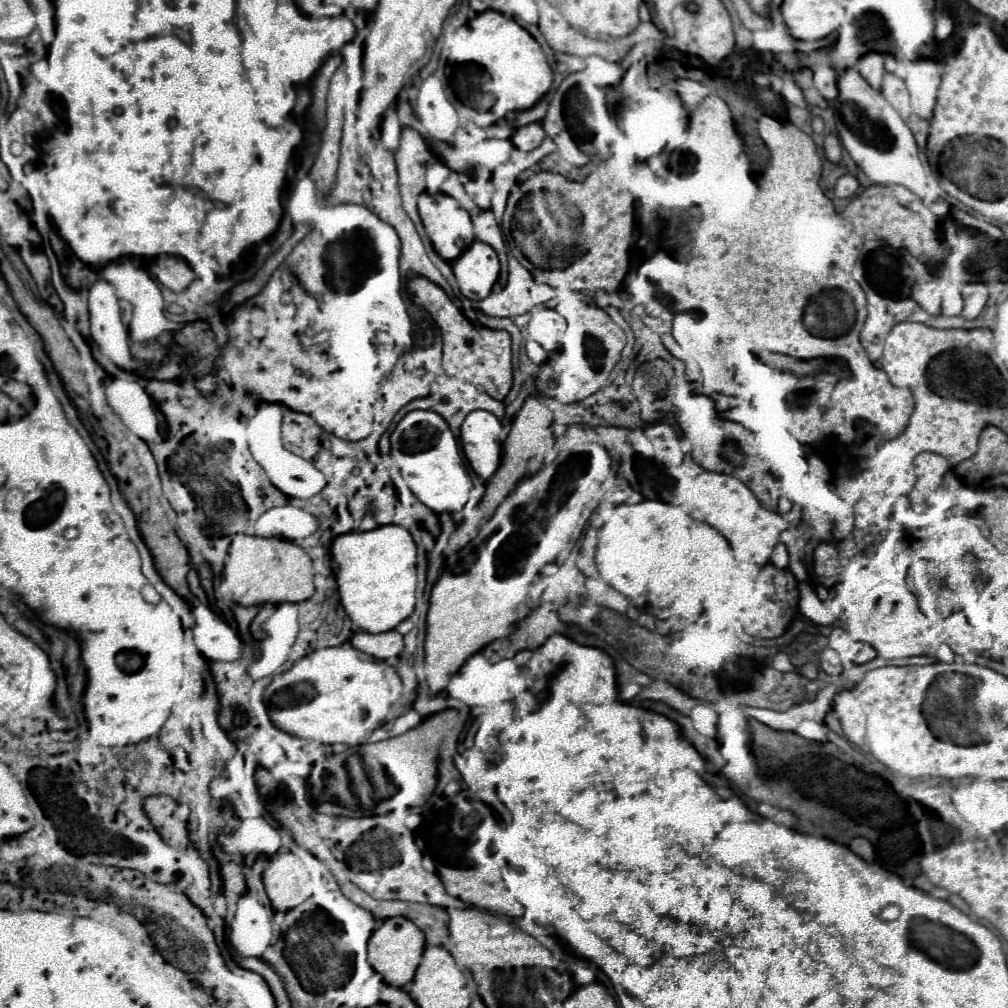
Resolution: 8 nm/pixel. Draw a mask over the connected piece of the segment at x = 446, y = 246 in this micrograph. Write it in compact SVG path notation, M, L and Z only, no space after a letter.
M420 193L418 195L418 211L424 223L424 231L428 235L428 239L434 245L434 251L446 259L446 261L454 261L458 259L474 241L474 227L470 221L470 213L450 195L444 193Z

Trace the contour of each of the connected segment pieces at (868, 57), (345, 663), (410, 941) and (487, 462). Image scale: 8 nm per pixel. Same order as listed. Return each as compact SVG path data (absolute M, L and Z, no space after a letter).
M866 53L858 67L860 75L874 87L874 89L880 89L882 87L882 79L884 79L884 55L882 53Z
M346 643L316 649L296 661L290 671L276 675L266 689L266 703L272 721L292 735L326 745L360 745L374 729L386 723L386 713L398 703L402 689L404 685L394 665Z
M390 917L384 919L384 923L372 933L370 945L368 945L368 959L372 967L384 975L384 979L390 985L406 985L414 979L418 965L422 963L426 947L426 933L408 917Z
M490 411L468 413L462 423L462 447L472 469L490 481L502 461L502 423Z

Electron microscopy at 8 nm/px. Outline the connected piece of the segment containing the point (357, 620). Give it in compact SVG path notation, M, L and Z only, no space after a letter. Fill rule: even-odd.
M378 525L372 531L338 535L332 543L338 563L338 589L346 613L354 625L370 631L390 631L410 617L416 607L416 557L418 547L412 533L402 525Z

